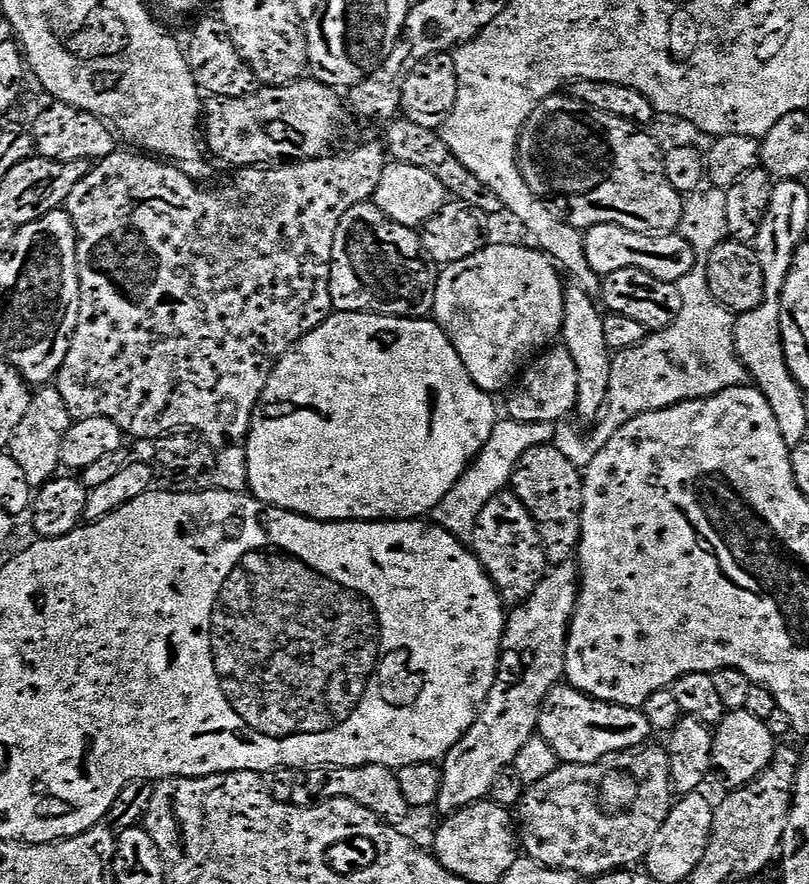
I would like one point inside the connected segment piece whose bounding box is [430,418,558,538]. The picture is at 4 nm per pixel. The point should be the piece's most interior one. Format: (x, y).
(492, 470)

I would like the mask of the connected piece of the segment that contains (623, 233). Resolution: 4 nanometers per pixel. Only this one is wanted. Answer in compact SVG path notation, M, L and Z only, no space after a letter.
M599 224L587 229L583 233L583 238L586 259L601 278L612 275L615 271L633 268L634 270L645 271L646 274L653 275L654 278L677 282L684 275L688 275L698 268L698 262L696 262L698 253L692 248L683 234L677 234L676 232L635 232L634 230L626 230L622 226Z

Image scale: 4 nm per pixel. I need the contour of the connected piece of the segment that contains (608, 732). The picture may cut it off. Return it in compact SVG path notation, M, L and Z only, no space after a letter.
M557 686L548 695L538 732L565 765L603 762L623 748L638 747L648 735L653 735L652 724L641 709L597 700L579 687L564 687Z

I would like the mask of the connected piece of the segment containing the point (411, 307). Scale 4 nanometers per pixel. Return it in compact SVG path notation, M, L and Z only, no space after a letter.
M367 202L354 206L342 218L333 250L330 294L335 311L413 318L431 313L438 265L424 249L417 229L394 222L375 202Z

